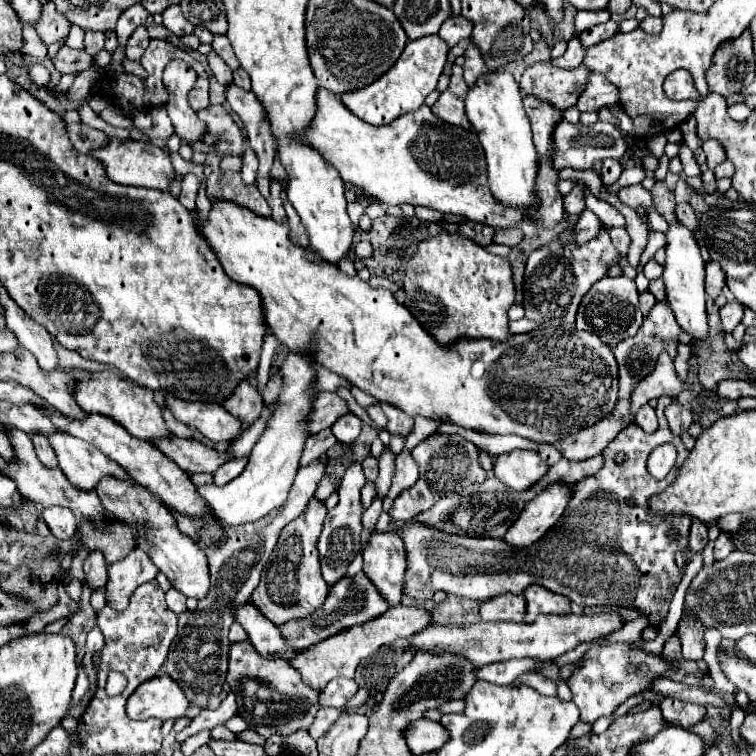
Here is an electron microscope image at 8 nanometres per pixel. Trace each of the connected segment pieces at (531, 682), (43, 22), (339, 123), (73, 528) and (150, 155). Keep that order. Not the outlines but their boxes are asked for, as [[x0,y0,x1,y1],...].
[[513,674,557,696],[35,2,69,46],[307,90,523,230],[43,508,77,540],[93,138,175,192]]

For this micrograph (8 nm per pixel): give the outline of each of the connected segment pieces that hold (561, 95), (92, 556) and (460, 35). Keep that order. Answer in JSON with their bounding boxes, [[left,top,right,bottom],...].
[[521,62,591,110],[83,550,107,590],[439,16,473,46]]

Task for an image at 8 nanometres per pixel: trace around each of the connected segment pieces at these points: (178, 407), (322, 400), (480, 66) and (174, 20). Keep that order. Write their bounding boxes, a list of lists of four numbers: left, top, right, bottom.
[[165,396,243,442],[309,392,347,436],[463,44,489,86],[163,4,193,36]]

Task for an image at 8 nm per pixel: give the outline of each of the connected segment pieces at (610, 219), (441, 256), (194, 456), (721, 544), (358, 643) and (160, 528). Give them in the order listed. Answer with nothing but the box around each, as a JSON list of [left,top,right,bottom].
[[584,188,625,228],[403,232,515,344],[153,438,231,474],[715,532,735,560],[291,606,429,690],[95,478,209,600]]

